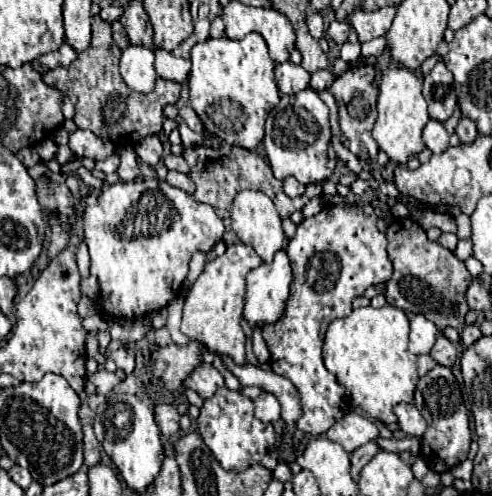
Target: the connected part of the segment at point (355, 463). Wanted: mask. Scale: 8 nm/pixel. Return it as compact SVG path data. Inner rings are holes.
M368 442L368 444L364 444L364 446L360 446L358 450L354 450L352 454L350 454L350 462L352 462L352 478L354 480L358 480L358 474L360 474L360 470L372 460L372 456L376 456L378 452L382 452L382 448L376 444L376 442Z

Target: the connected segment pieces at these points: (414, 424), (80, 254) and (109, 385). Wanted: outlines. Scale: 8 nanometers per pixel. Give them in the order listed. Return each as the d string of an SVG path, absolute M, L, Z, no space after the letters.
M398 404L394 408L394 414L398 416L398 424L404 434L422 436L426 432L426 420L420 416L414 404Z
M82 238L80 248L78 248L78 252L76 252L76 260L78 260L78 270L80 270L80 274L82 274L82 276L88 276L88 270L90 270L90 256L88 256L88 246L86 246L84 238Z
M100 370L100 372L94 372L90 376L90 382L96 386L96 394L108 394L120 382L120 378L116 374L112 374L112 372Z

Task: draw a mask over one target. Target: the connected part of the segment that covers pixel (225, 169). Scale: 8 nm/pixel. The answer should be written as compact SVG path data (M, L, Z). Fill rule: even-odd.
M218 140L218 146L204 146L204 144L196 144L196 146L184 146L182 156L186 158L186 162L190 164L190 178L196 182L196 192L194 198L198 202L210 204L214 208L224 208L224 210L232 210L232 200L238 192L242 190L260 190L264 192L268 198L272 198L274 206L278 208L282 218L288 218L294 210L302 210L304 204L308 202L306 196L300 198L288 198L282 190L282 182L274 178L270 164L258 156L256 152L250 152L246 148L240 146L230 146L224 140Z

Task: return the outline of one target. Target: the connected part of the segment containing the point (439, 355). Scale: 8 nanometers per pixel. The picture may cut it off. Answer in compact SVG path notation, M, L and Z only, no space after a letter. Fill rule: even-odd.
M438 334L436 344L434 344L434 348L430 350L430 356L432 356L438 364L450 368L450 366L456 362L456 358L458 358L456 344L452 344L444 334Z

